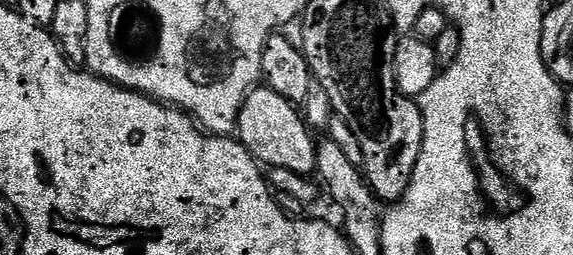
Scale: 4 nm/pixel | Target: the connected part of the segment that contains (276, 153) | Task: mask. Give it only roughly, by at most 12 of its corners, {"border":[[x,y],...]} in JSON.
{"border":[[248,92],[239,143],[265,168],[315,172],[315,144],[293,104]]}

